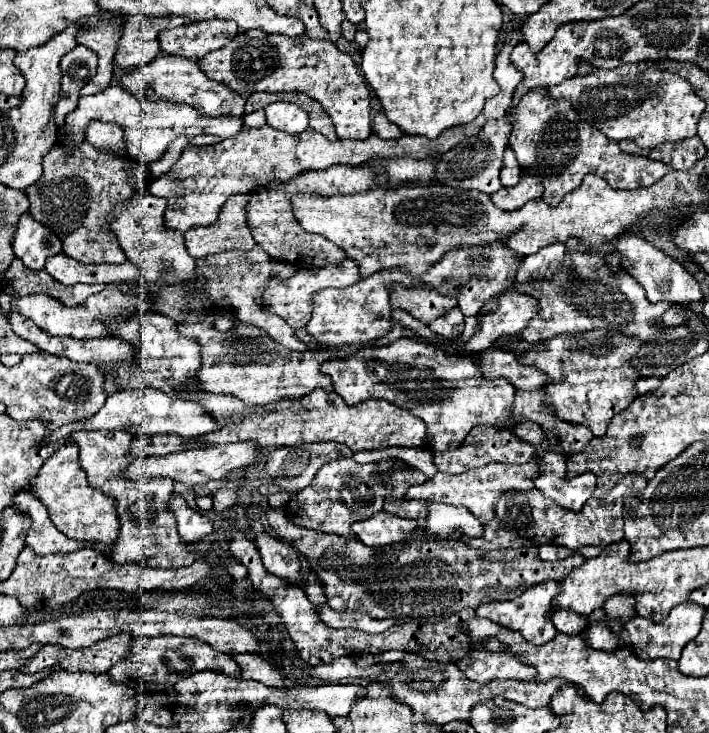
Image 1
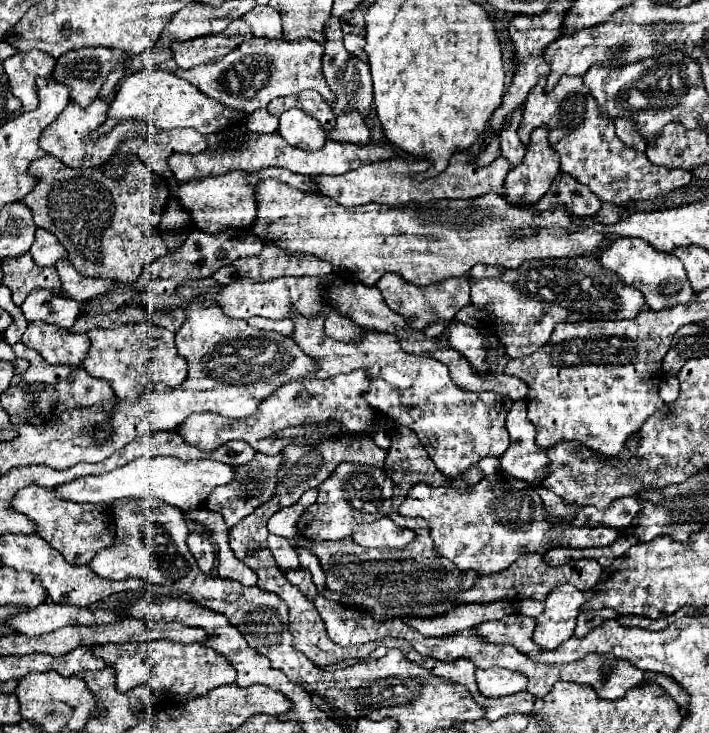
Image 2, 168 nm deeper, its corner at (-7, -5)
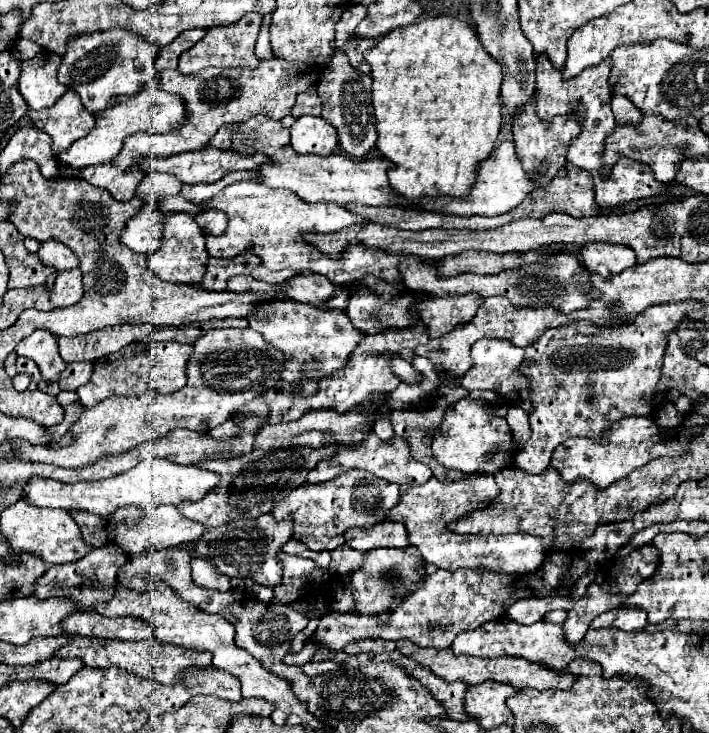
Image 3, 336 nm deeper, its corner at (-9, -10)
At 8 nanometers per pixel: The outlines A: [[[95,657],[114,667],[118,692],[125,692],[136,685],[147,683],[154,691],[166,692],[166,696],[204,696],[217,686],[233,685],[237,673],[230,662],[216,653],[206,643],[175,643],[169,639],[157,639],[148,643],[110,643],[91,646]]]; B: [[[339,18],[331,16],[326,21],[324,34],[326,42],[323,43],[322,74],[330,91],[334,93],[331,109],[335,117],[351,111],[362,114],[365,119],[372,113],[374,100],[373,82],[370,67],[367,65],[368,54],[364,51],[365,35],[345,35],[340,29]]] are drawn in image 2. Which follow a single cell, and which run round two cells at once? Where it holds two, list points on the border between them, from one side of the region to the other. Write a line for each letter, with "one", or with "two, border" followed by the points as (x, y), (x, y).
A: one
B: two, border (345, 35), (342, 38), (343, 45), (366, 62)

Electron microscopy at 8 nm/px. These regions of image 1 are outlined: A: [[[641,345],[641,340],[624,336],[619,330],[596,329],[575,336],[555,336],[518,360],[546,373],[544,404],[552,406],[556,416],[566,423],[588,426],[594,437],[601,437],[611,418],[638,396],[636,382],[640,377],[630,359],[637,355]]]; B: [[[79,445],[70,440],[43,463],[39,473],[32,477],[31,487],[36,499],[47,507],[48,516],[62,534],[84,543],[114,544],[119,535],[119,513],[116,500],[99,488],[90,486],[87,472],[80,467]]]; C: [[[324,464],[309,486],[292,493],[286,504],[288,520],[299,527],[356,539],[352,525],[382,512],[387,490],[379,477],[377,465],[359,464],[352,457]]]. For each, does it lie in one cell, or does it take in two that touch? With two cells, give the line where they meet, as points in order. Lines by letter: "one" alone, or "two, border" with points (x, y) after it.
A: one
B: one
C: one

